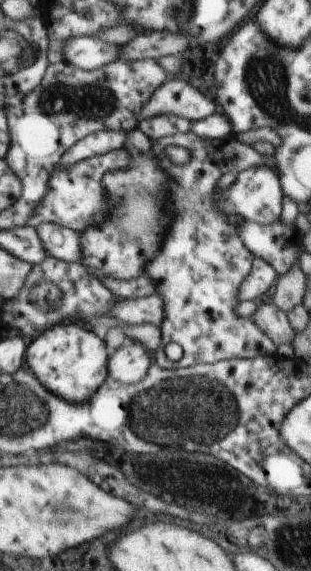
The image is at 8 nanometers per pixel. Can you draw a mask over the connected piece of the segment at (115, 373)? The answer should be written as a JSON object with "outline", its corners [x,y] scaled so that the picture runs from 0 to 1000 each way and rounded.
{"outline":[[[408,597],[350,625],[347,658],[376,669],[418,674],[447,669],[492,637],[489,618],[441,597]]]}

